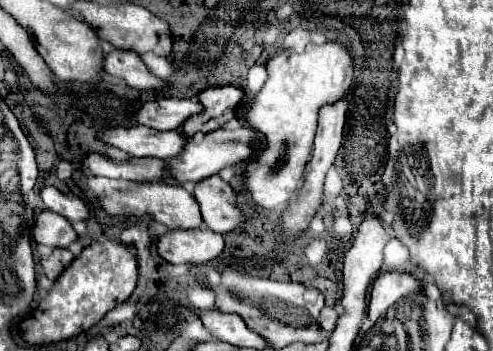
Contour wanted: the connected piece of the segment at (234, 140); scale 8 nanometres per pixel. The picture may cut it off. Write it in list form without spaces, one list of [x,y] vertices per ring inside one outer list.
[[[242,126],[236,130],[214,130],[214,132],[208,132],[206,136],[202,132],[197,132],[186,142],[186,152],[182,152],[178,156],[178,160],[168,162],[170,176],[174,176],[174,180],[178,184],[202,182],[204,178],[218,174],[222,168],[238,166],[242,162],[250,162],[260,148],[262,148],[262,138],[252,128]]]

